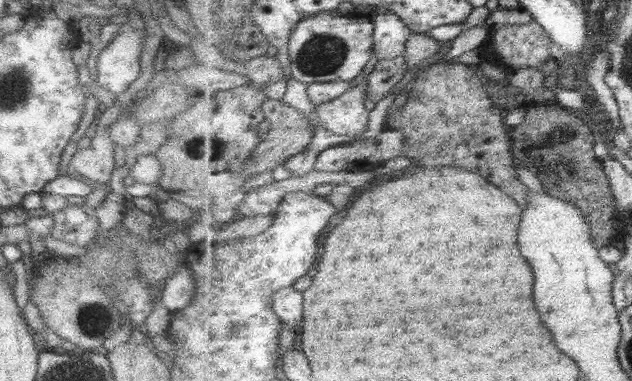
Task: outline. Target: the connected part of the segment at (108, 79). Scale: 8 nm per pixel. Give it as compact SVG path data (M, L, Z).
M129 21L119 29L98 53L96 81L115 96L123 93L139 75L139 53L145 31L132 28Z

